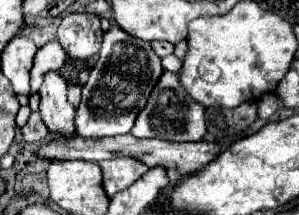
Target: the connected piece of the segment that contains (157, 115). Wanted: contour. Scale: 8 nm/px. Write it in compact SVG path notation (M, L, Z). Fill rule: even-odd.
M165 71L153 93L149 95L149 101L145 109L139 113L135 127L131 129L131 135L145 135L145 137L159 137L167 141L203 141L207 135L205 127L205 117L203 117L203 107L197 105L179 85L177 75Z

